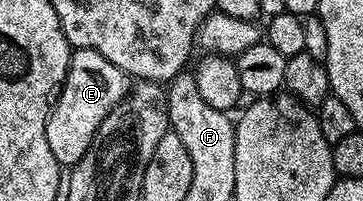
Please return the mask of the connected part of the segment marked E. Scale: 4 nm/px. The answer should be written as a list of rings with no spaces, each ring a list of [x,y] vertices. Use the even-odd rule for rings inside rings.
[[[77,49],[71,54],[71,66],[63,81],[63,88],[51,106],[51,114],[45,127],[45,139],[49,139],[49,151],[60,167],[74,167],[89,151],[95,132],[110,113],[119,108],[124,97],[131,92],[132,78],[121,71],[105,55],[92,49]]]

